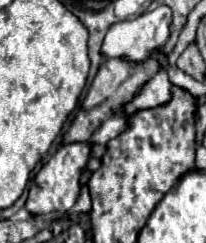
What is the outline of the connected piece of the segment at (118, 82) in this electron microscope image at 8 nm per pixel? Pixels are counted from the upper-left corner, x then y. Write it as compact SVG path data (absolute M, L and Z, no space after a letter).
M152 52L144 62L130 62L128 58L108 58L100 64L100 70L80 106L80 112L76 114L76 118L72 120L64 142L86 142L90 140L90 136L102 126L104 120L112 118L114 114L118 114L128 102L132 102L132 98L140 92L140 88L156 74L160 72L162 64L160 64L160 52Z

